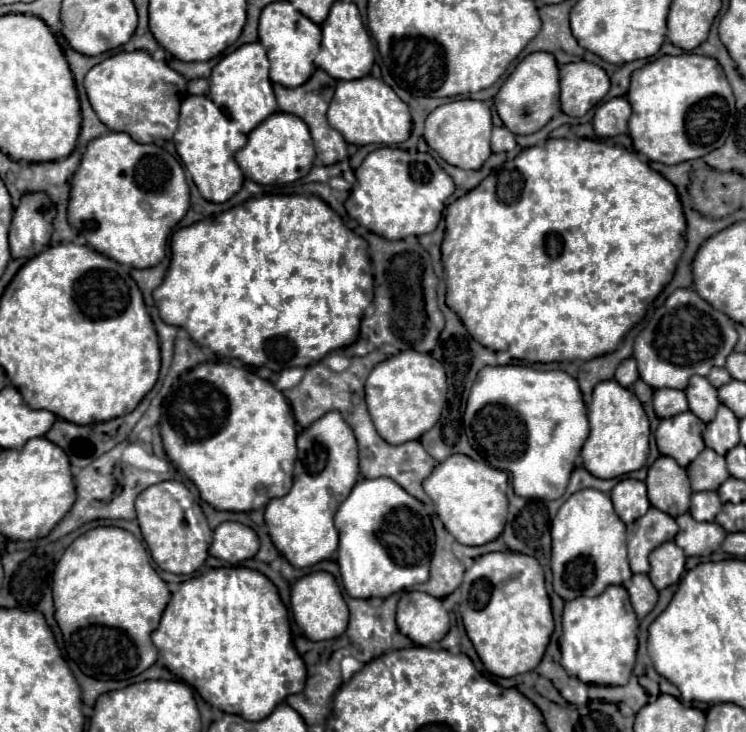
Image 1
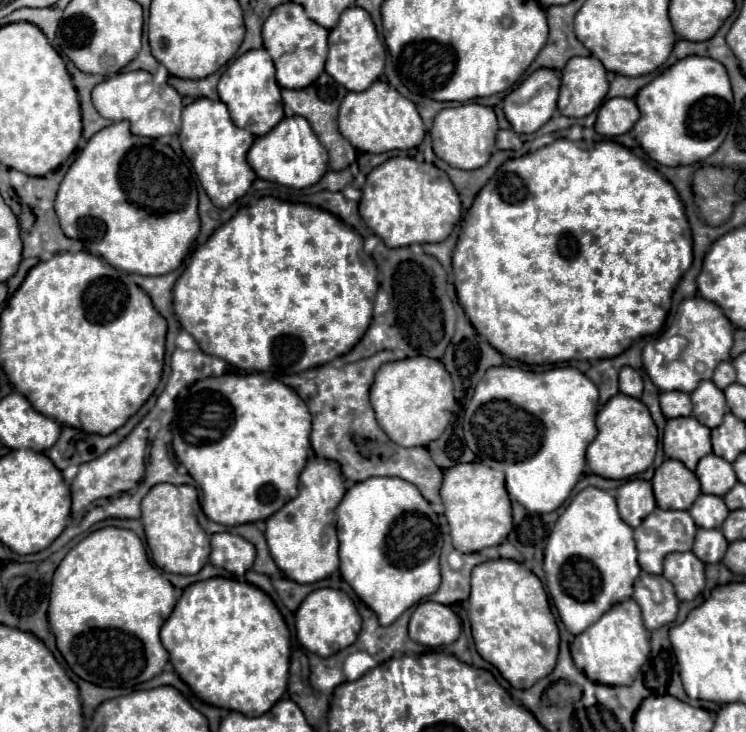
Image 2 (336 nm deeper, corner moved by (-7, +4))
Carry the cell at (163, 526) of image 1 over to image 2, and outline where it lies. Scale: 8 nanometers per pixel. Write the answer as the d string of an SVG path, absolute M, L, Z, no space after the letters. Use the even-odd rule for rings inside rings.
M156 484L142 500L142 524L152 560L170 574L198 574L210 556L209 535L204 529L209 520L190 485ZM197 501L197 504L196 504Z

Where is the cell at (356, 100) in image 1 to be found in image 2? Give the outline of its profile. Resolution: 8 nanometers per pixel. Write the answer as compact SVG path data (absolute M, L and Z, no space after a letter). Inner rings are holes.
M376 80L364 92L346 94L344 102L340 104L338 130L358 152L370 154L382 154L390 150L410 150L420 146L424 140L424 124L416 106L382 80Z

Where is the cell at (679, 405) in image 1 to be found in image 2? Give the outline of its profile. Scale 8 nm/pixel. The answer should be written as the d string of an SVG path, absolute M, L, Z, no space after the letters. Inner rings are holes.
M662 392L660 394L660 408L666 418L680 418L692 414L690 396L684 392Z

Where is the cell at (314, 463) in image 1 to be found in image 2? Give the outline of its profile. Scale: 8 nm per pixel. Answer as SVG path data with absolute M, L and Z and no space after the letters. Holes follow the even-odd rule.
M308 460L300 474L298 496L266 520L266 542L270 556L288 580L312 584L328 578L338 568L338 538L334 508L342 502L346 488L336 462Z

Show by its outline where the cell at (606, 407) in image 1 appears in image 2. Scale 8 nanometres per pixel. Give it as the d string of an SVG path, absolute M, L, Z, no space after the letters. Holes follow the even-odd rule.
M626 394L610 398L596 416L596 428L598 436L586 450L586 460L594 474L612 480L626 480L652 466L658 430L648 408L638 398L628 398Z

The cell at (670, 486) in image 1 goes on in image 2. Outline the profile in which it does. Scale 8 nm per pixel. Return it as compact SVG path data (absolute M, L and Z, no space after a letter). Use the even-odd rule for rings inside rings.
M664 460L652 478L654 498L662 510L690 510L692 502L700 496L700 482L678 460Z

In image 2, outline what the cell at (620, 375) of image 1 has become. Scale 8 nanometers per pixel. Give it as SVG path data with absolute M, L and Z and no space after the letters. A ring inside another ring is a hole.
M624 366L620 370L620 392L626 396L634 396L634 398L642 396L642 378L630 366Z

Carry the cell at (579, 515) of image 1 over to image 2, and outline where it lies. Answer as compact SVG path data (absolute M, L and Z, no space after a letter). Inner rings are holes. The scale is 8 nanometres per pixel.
M584 488L572 498L550 532L544 550L544 572L558 616L574 636L584 632L614 604L632 596L634 582L640 574L634 532L620 518L612 492Z

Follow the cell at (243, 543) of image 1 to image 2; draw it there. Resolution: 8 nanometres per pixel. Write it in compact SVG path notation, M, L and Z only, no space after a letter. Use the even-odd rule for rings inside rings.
M230 532L212 534L210 544L212 544L212 552L210 552L212 566L224 568L236 578L242 578L252 568L256 548L242 536Z

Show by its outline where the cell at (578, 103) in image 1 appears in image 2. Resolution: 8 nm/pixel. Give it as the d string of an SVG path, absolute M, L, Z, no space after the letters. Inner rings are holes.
M570 58L562 70L558 110L564 116L584 118L602 104L606 92L606 70L598 58Z

